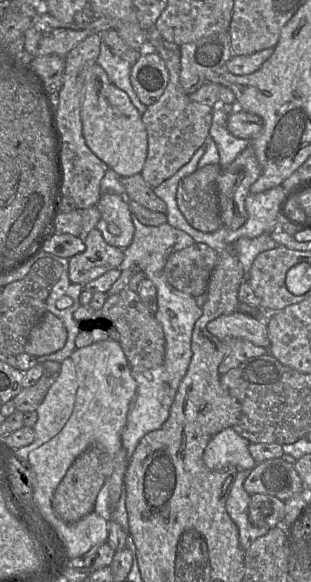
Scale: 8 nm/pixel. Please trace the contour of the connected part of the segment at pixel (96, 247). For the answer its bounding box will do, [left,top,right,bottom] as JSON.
[68,228,124,285]

